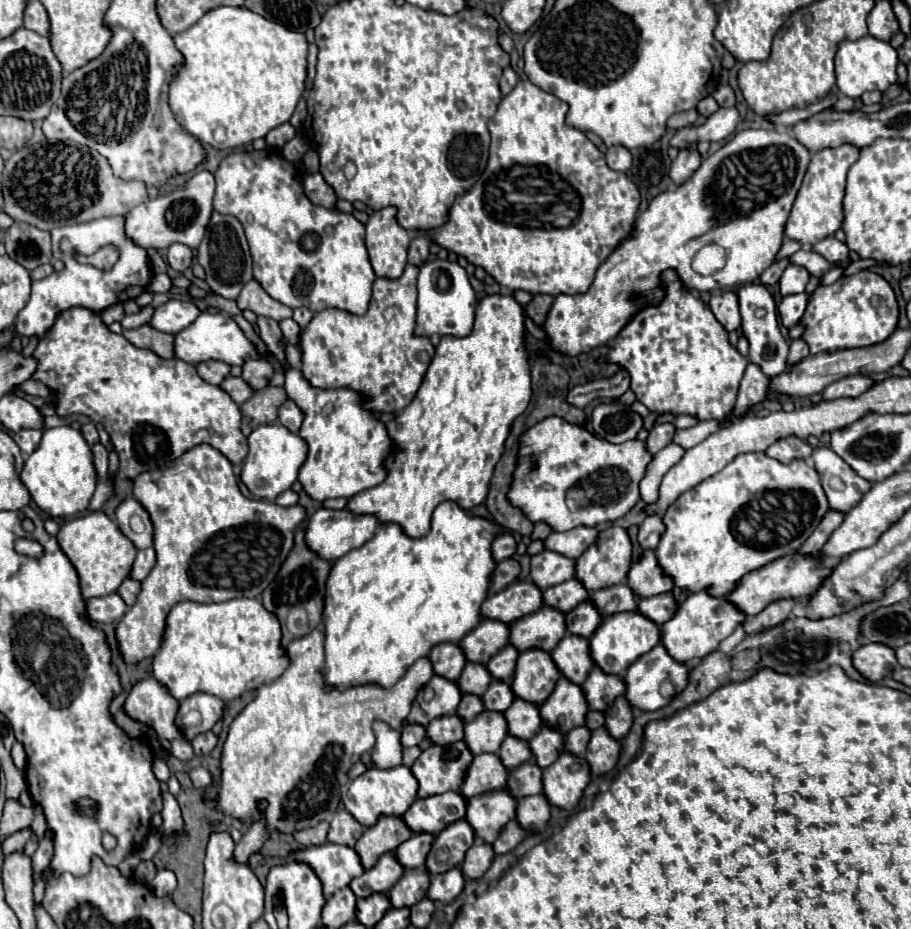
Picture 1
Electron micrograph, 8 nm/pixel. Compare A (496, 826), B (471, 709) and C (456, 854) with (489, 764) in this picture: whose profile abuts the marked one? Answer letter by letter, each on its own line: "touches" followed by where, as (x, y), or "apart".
A: touches (486, 792)
B: apart
C: apart

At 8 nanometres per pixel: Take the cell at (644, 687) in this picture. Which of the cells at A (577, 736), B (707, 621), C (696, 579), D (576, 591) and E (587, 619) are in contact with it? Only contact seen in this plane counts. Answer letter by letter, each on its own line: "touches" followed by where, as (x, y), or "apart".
A: apart
B: touches (671, 655)
C: apart
D: apart
E: apart

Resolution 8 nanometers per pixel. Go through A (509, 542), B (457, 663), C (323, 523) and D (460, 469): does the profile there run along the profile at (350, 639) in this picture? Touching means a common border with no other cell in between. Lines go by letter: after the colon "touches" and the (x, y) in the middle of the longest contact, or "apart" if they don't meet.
A: touches (492, 544)
B: touches (442, 642)
C: touches (359, 546)
D: touches (430, 520)

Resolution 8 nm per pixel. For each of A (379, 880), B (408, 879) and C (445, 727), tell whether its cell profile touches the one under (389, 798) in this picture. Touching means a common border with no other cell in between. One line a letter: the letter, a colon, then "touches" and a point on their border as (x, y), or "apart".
A: apart
B: apart
C: apart

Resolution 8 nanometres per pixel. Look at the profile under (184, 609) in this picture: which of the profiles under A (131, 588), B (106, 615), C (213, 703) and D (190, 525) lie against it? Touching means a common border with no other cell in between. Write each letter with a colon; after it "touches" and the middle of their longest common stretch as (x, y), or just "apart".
A: apart
B: apart
C: touches (205, 692)
D: touches (201, 602)

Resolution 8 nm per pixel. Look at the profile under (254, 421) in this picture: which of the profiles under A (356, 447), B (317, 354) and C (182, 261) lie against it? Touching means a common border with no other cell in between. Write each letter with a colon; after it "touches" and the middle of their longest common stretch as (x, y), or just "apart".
A: touches (285, 392)
B: apart
C: apart

